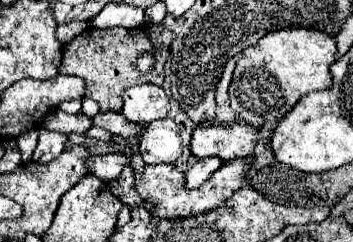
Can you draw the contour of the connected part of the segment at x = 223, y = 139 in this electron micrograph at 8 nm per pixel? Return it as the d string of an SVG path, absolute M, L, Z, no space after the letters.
M208 121L194 129L190 149L196 157L220 157L224 161L232 161L252 155L256 143L264 141L262 131L264 127L244 121L234 125L218 125Z

